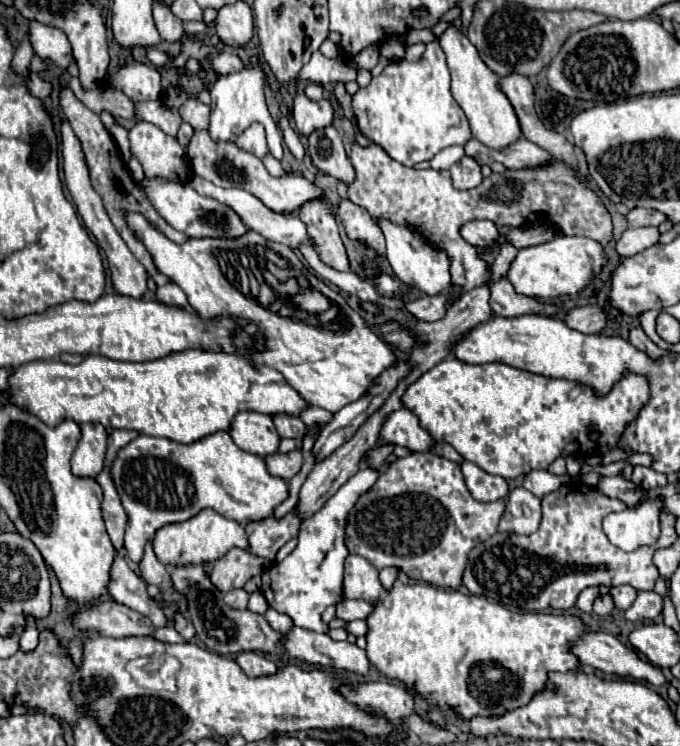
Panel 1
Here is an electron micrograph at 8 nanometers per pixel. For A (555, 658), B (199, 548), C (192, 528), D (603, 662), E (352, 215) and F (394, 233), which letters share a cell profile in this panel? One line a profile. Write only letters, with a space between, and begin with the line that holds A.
A
B C
D
E
F

